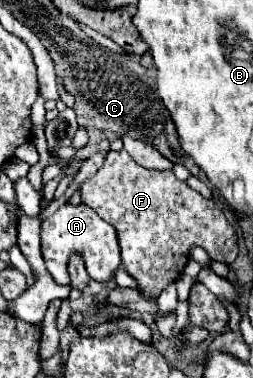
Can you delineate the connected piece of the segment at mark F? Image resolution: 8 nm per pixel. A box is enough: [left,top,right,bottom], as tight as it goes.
[81,150,237,298]

